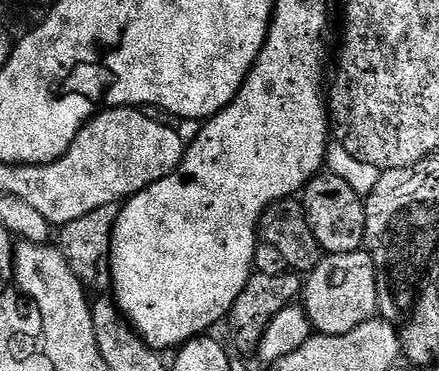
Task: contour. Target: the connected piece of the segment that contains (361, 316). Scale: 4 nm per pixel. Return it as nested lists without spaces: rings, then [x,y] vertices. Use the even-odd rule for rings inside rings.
[[[363,249],[321,257],[302,286],[302,307],[316,334],[349,334],[377,313],[376,269]]]

